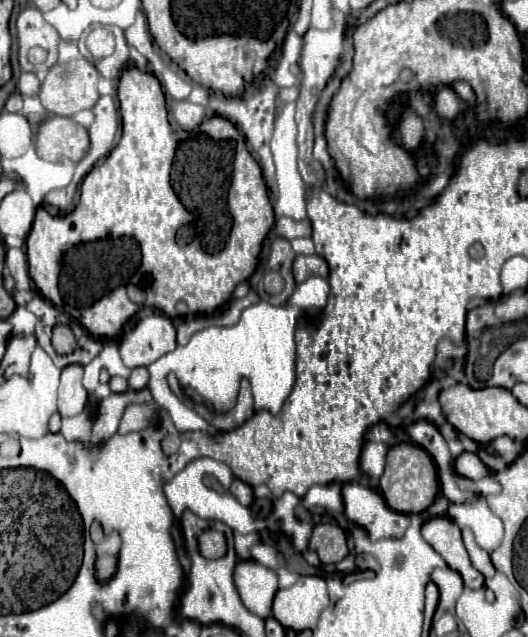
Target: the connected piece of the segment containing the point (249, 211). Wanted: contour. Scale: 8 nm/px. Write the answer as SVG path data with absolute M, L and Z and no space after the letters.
M128 68L122 72L120 82L118 82L118 100L120 100L120 114L122 114L122 138L118 146L110 152L108 158L104 158L102 164L94 166L90 174L84 178L82 188L80 188L80 202L74 208L74 212L70 212L64 218L54 218L44 208L38 208L36 220L26 240L28 272L30 272L32 282L36 284L36 290L54 306L62 308L72 318L76 318L92 336L110 338L110 340L118 340L124 324L142 308L160 308L172 320L180 320L180 318L188 318L196 314L212 314L218 308L222 308L230 300L236 284L248 280L254 274L260 252L262 252L262 242L274 224L274 212L268 198L268 188L262 180L260 166L252 158L252 154L246 150L244 136L232 122L228 122L222 116L212 116L202 122L202 128L194 138L176 142L176 134L168 124L166 98L164 98L158 78L150 72L140 72L138 68Z

